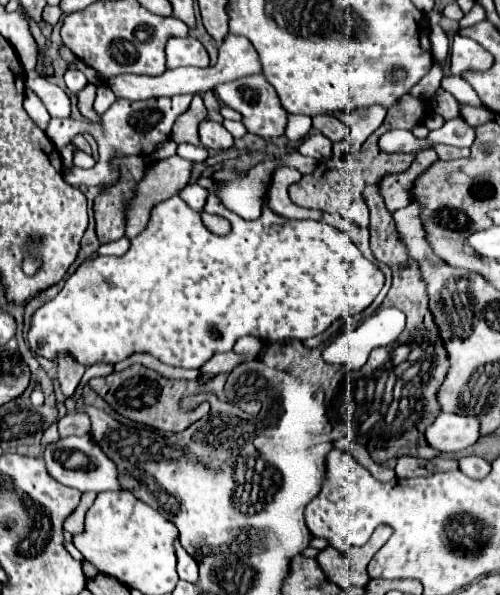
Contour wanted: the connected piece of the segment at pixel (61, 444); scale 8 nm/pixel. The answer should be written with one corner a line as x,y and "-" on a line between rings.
70,436
64,440
58,440
56,444
50,444
44,448
44,460
48,472
64,486
76,488
80,492
120,492
122,486
118,482
118,468
108,456
102,452
102,448
90,438
90,436

